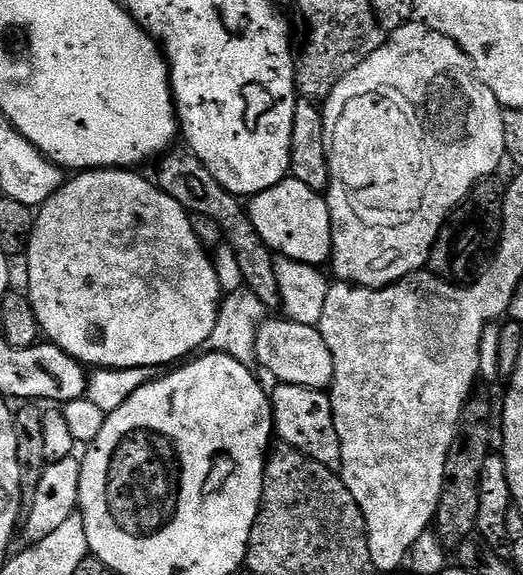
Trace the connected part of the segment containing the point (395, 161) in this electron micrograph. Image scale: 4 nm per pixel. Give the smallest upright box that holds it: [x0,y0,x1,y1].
[323,20,506,288]

